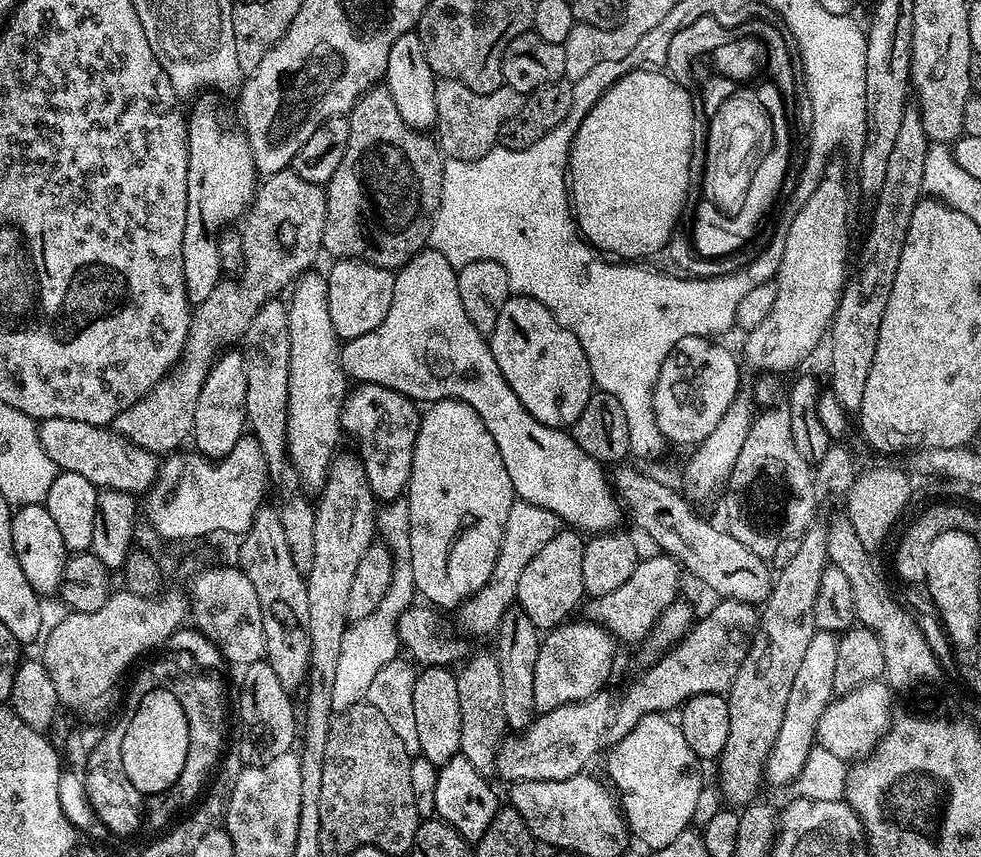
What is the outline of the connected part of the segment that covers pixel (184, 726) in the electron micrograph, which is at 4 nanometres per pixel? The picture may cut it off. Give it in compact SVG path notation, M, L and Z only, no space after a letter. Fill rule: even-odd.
M153 686L132 711L126 736L122 743L122 766L126 770L126 778L142 794L165 792L182 774L182 766L188 757L188 723L186 714L178 702L178 698L167 687Z

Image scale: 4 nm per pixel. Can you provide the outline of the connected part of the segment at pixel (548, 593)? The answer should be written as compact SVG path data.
M579 531L556 532L554 538L550 538L550 542L546 542L538 554L530 558L516 580L515 603L530 614L530 622L534 622L536 629L551 630L565 623L576 607L576 611L581 607L586 596L582 582L582 550L585 543L585 537Z

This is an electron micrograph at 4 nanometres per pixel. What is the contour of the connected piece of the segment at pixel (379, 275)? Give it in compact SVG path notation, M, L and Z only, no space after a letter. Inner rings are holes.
M337 259L333 264L336 265L326 272L330 322L341 341L362 338L362 334L370 334L370 330L374 330L374 326L378 326L378 322L382 322L390 310L396 281L393 269L356 260Z

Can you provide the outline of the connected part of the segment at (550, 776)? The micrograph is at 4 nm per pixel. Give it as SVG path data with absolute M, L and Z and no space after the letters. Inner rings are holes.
M595 699L579 700L577 704L540 712L527 728L505 735L496 750L494 772L507 782L565 780L581 775L608 728L608 716L604 712L596 712L596 703Z

